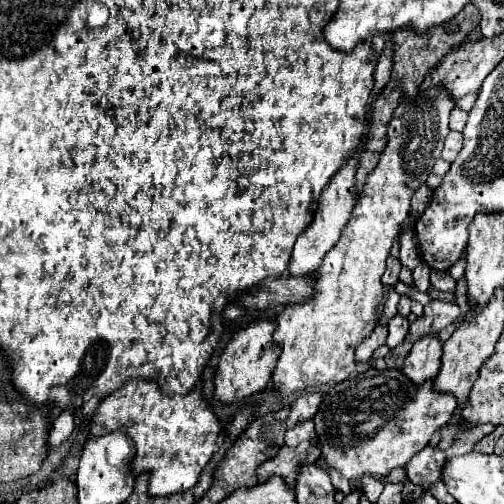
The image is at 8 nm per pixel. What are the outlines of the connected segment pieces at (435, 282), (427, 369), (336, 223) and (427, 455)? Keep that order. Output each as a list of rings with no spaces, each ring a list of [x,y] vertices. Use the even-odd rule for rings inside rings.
[[[432,270],[430,282],[431,287],[438,291],[453,293],[456,289],[456,282],[448,272]]]
[[[422,337],[412,347],[410,355],[404,361],[402,373],[414,381],[414,385],[422,385],[430,381],[440,371],[440,357],[442,357],[442,343],[438,337]]]
[[[354,155],[346,167],[342,167],[340,173],[336,173],[332,177],[332,181],[326,185],[326,189],[322,191],[318,209],[314,213],[314,221],[310,223],[310,227],[304,229],[304,233],[296,239],[294,245],[294,253],[292,253],[292,261],[290,261],[290,275],[300,277],[300,275],[310,275],[318,269],[318,265],[322,263],[322,257],[326,257],[328,249],[338,241],[342,227],[348,223],[350,213],[354,209],[354,175],[358,169],[358,155]]]
[[[428,445],[418,455],[414,455],[404,469],[412,483],[428,489],[440,481],[442,461],[444,461],[444,451]]]

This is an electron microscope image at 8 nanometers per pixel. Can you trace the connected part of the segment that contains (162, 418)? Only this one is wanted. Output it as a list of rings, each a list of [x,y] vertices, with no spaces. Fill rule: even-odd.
[[[128,379],[126,385],[122,389],[118,389],[116,393],[112,393],[110,397],[106,397],[98,409],[94,411],[94,415],[90,417],[90,439],[120,431],[126,433],[136,447],[136,455],[134,461],[130,465],[130,473],[136,477],[140,473],[148,473],[148,493],[152,497],[168,497],[172,493],[182,493],[182,491],[190,491],[196,483],[198,477],[202,473],[202,469],[208,465],[208,461],[214,455],[216,449],[216,437],[220,433],[220,423],[214,417],[212,409],[208,407],[208,403],[202,397],[202,391],[194,389],[186,395],[174,395],[168,397],[164,393],[160,393],[158,385],[154,385],[152,381],[144,381],[144,379]]]

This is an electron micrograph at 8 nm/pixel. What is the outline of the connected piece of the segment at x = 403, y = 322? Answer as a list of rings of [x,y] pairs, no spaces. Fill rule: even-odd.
[[[394,315],[394,317],[388,321],[388,331],[390,331],[390,335],[388,335],[386,345],[388,345],[390,349],[398,347],[398,345],[404,341],[404,337],[406,337],[406,333],[408,333],[408,325],[410,325],[408,319],[402,317],[402,315]]]

